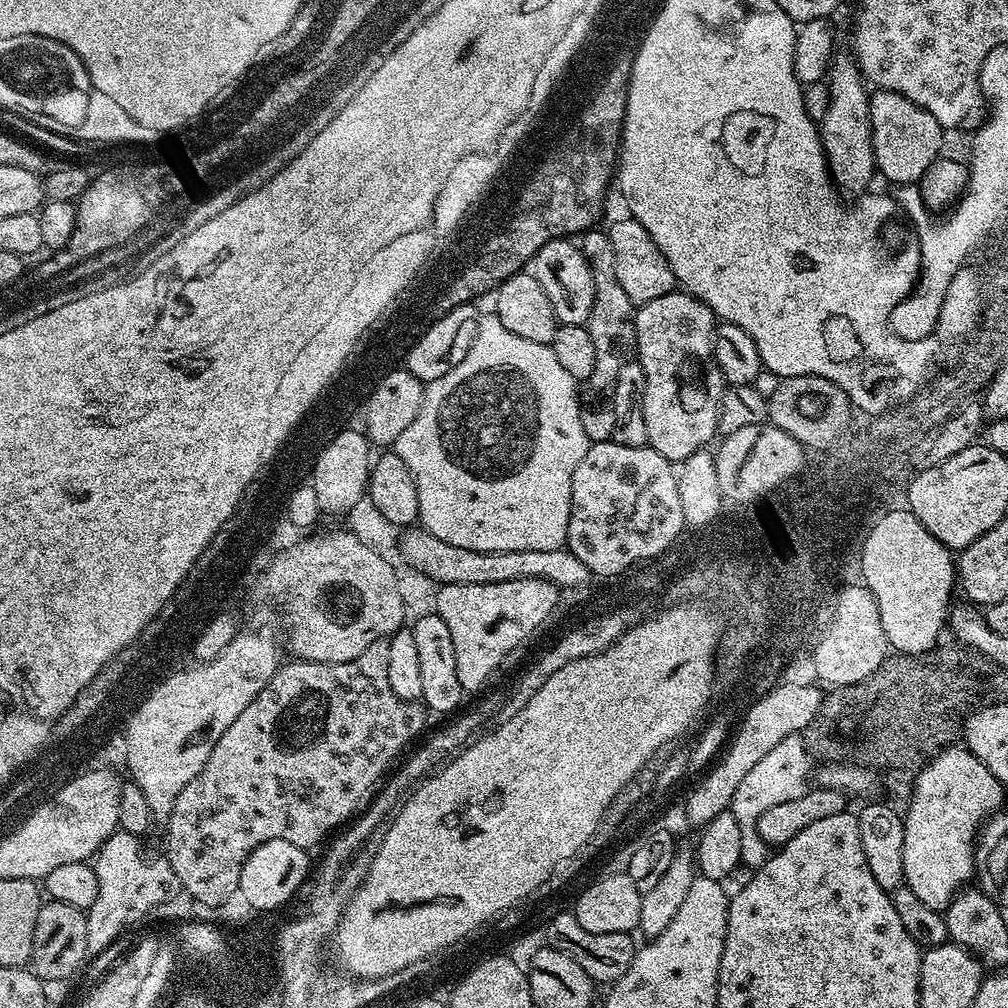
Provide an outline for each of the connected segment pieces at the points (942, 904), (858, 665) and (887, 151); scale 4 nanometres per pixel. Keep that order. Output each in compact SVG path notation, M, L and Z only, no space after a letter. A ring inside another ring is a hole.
M949 746L940 749L932 757L934 762L920 778L920 794L916 795L915 804L904 818L904 837L902 838L902 870L904 884L914 894L918 894L926 906L943 910L950 901L973 879L976 871L976 842L978 833L986 820L1005 807L1005 785L978 762L975 754L963 746Z
M866 587L852 588L852 591L844 593L832 628L827 634L820 634L816 641L816 649L812 652L812 668L817 676L815 679L825 680L828 686L837 688L862 682L867 672L881 665L890 654L886 630L882 630L882 614L878 614L878 602Z
M885 88L873 91L868 97L868 105L877 173L881 177L884 175L892 186L916 184L931 165L941 159L946 130L930 110L922 110L922 106L910 102L910 98Z

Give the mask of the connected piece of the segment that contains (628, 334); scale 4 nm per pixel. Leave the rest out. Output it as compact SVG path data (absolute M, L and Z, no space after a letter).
M589 230L579 237L578 243L594 274L594 306L586 325L590 339L594 342L594 370L590 378L583 381L582 391L579 393L580 417L582 430L586 430L586 438L597 444L610 440L614 434L612 395L618 382L618 374L622 374L622 366L630 363L636 350L636 318L632 300L627 296L626 290L622 290L622 285L614 274L614 246L610 246L607 231Z

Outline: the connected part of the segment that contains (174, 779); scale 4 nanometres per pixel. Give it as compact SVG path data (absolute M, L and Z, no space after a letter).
M241 633L216 663L176 676L136 713L127 730L126 771L132 775L131 783L146 794L146 802L157 821L167 821L174 802L178 802L178 794L202 774L202 766L206 766L218 738L230 730L230 722L274 678L282 663L280 649L279 643L269 643L264 636Z

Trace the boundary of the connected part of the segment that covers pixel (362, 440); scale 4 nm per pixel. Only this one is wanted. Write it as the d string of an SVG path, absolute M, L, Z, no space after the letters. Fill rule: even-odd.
M351 426L345 427L314 458L310 483L318 494L321 513L348 512L365 499L368 491L368 474L374 463L374 452L363 431L355 432ZM369 448L369 449L368 449Z

